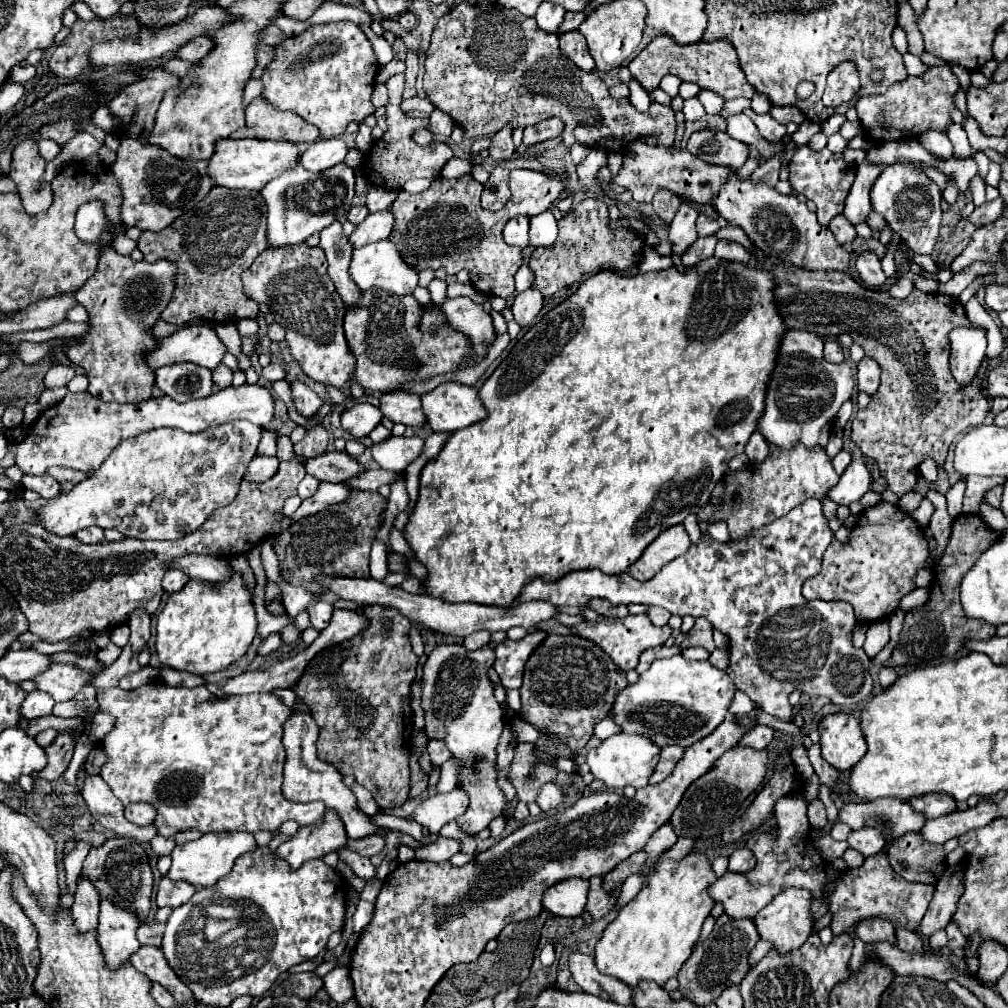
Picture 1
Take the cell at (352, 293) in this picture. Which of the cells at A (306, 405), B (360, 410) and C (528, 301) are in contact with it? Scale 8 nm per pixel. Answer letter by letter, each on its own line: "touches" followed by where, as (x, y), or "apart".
A: apart
B: apart
C: apart

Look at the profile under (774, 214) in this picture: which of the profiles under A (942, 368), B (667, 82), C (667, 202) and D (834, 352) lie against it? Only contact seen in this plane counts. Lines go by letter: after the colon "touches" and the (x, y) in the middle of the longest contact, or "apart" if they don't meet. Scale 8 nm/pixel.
A: touches (797, 266)
B: apart
C: apart
D: apart

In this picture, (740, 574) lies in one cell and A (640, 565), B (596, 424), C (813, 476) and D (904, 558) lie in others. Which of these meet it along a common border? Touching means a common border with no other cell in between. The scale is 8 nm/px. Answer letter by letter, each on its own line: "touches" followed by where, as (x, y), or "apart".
A: touches (660, 569)
B: touches (564, 575)
C: touches (776, 519)
D: touches (822, 599)

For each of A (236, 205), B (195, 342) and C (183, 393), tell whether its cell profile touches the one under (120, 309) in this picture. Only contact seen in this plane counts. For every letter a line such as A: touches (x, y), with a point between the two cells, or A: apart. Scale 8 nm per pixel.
A: touches (174, 279)
B: touches (148, 355)
C: touches (155, 377)

